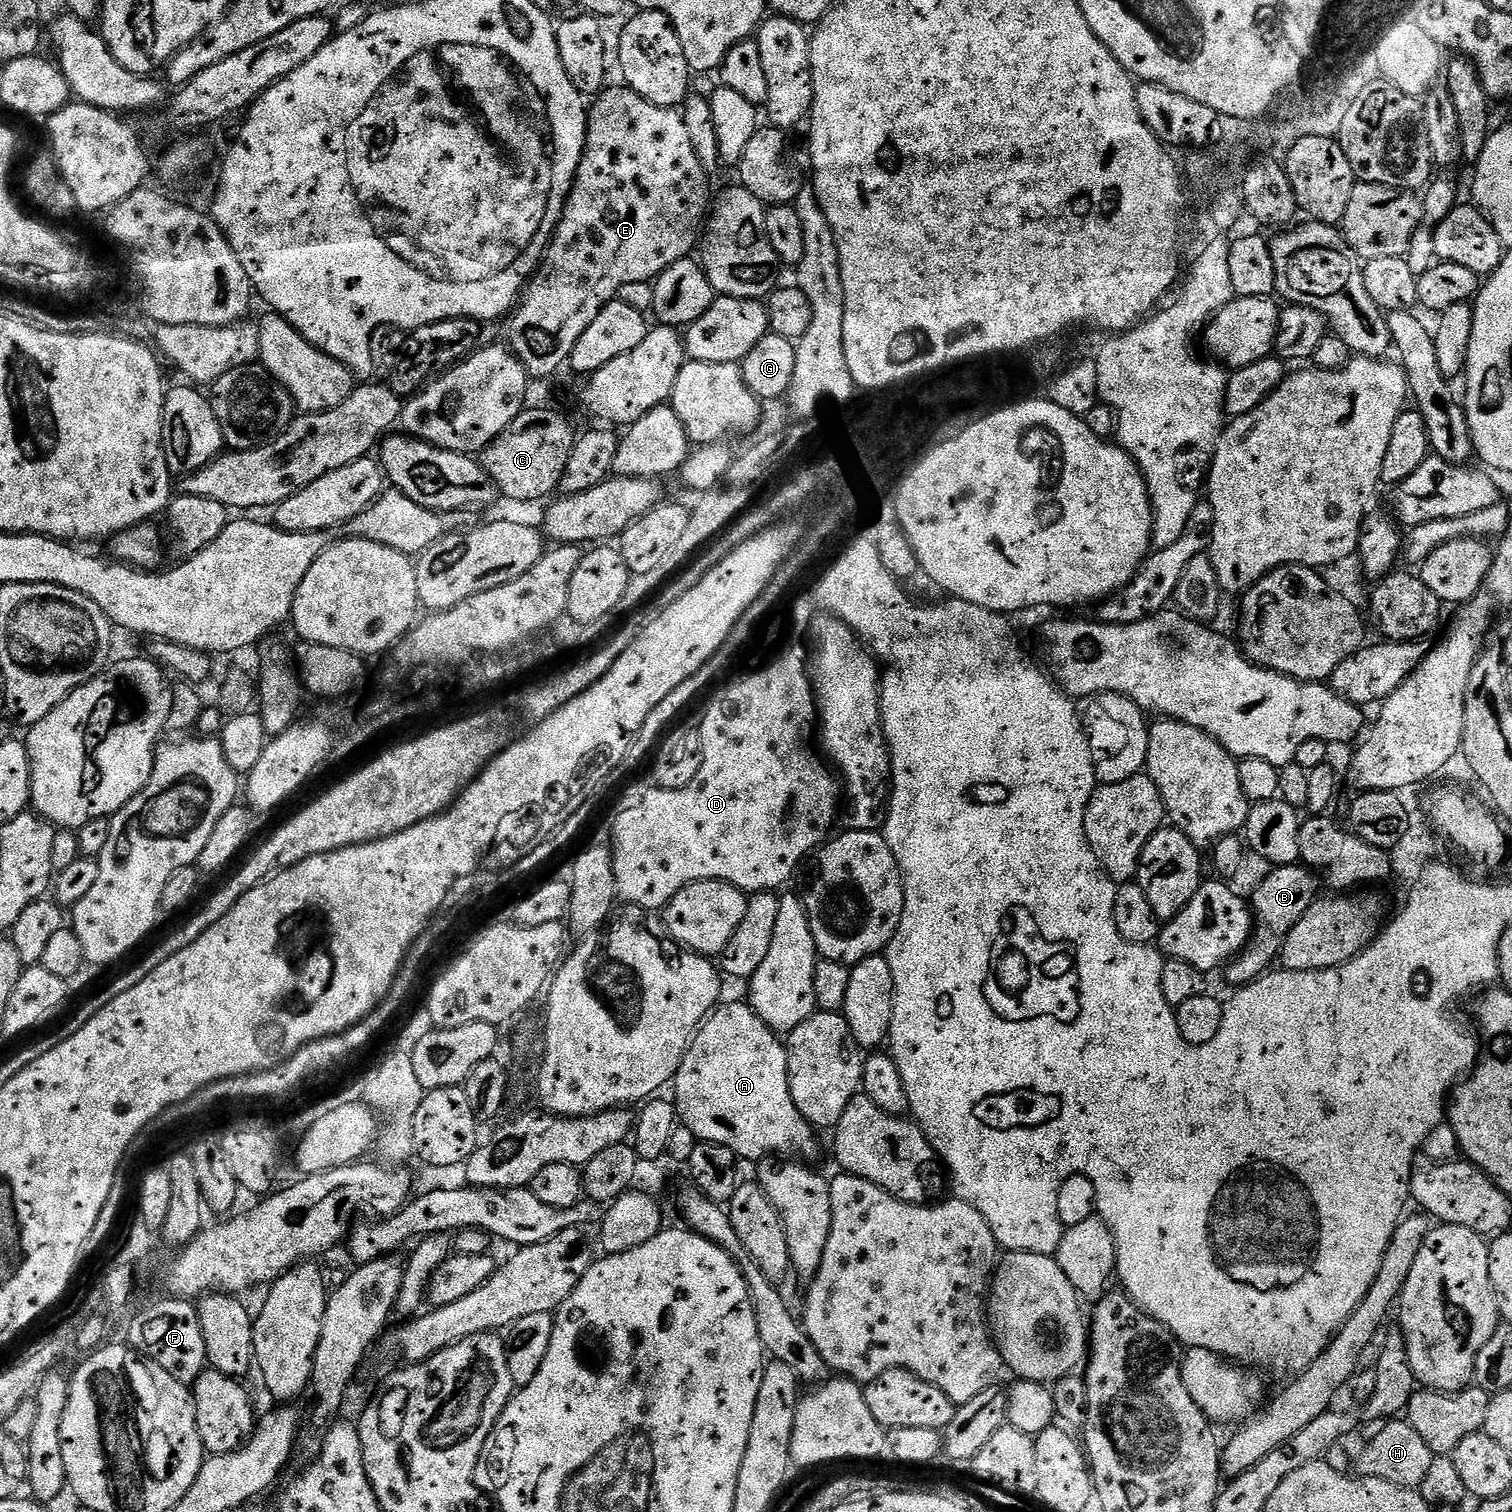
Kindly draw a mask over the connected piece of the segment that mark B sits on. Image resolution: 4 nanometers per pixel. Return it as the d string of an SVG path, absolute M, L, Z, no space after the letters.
M1299 863L1287 864L1284 867L1273 867L1272 872L1265 878L1250 897L1250 907L1253 912L1253 921L1255 928L1253 929L1252 938L1248 941L1244 951L1235 957L1226 967L1226 978L1232 983L1232 986L1243 986L1251 983L1255 979L1259 979L1279 957L1280 948L1283 944L1283 938L1295 926L1298 918L1309 909L1309 906L1319 897L1317 875L1307 867L1301 866Z

